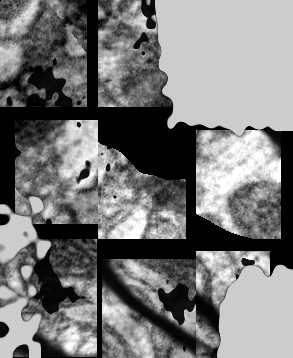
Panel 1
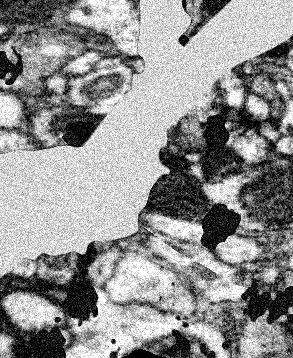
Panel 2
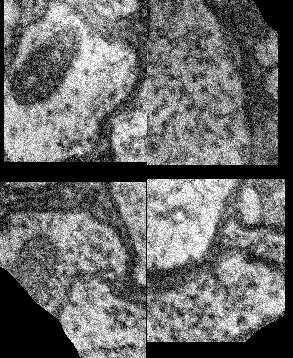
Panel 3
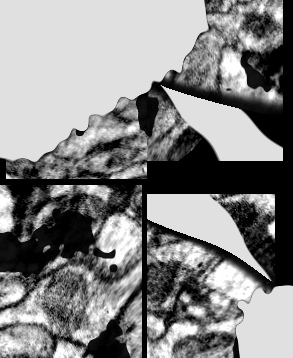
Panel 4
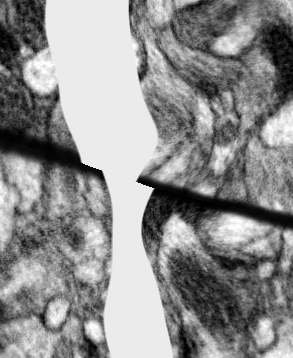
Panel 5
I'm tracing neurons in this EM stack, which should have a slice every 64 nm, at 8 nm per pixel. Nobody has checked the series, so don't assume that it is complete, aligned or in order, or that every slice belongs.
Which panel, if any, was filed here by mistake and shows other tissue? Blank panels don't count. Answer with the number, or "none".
3

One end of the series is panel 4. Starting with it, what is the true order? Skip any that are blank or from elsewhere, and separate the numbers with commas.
4, 5, 1, 2

